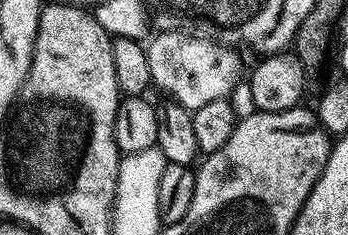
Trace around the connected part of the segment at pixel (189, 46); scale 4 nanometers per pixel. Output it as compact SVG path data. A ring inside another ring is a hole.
M161 31L148 42L153 85L161 87L172 100L189 110L228 98L242 80L241 57L229 45L220 45L209 37L196 37L193 31ZM153 41L153 42L152 42Z

